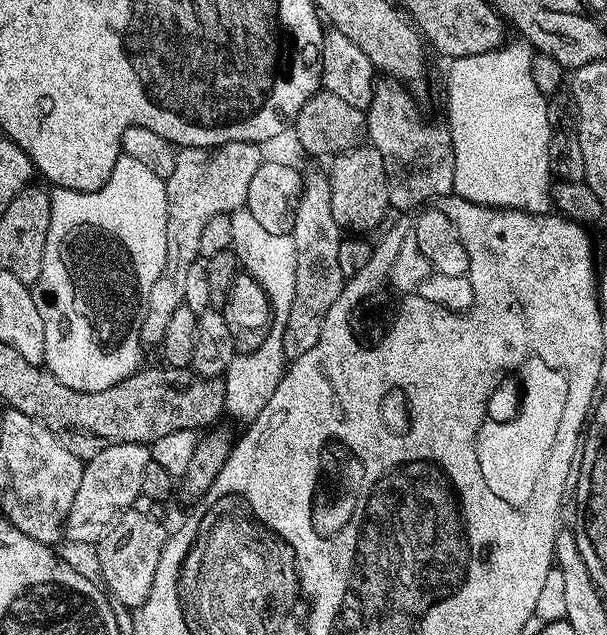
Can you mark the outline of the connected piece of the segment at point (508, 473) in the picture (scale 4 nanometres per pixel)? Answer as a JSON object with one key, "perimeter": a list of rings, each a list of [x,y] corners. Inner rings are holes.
{"perimeter":[[[532,360],[526,368],[526,394],[522,414],[514,422],[484,426],[480,434],[484,476],[490,488],[510,502],[530,500],[534,496],[530,490],[540,490],[534,476],[542,464],[544,450],[548,450],[556,426],[568,424],[568,374],[556,374],[540,360]]]}

